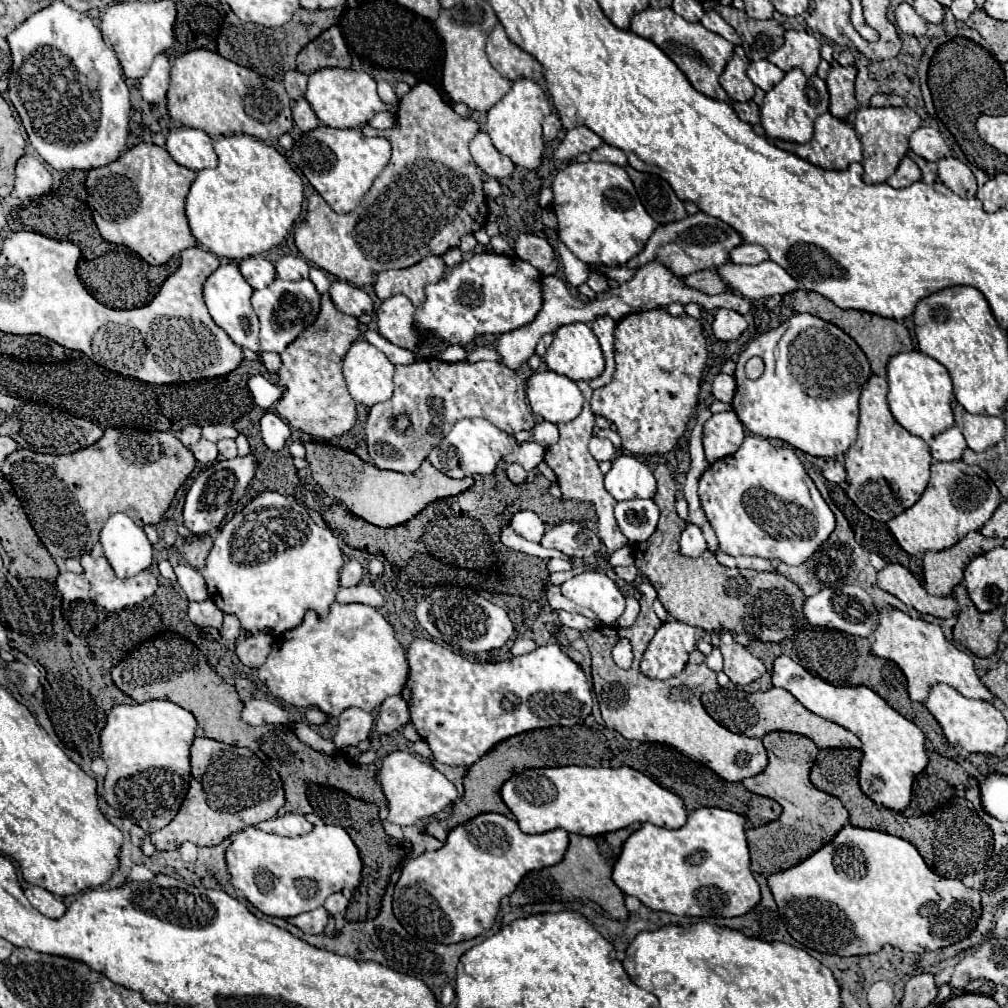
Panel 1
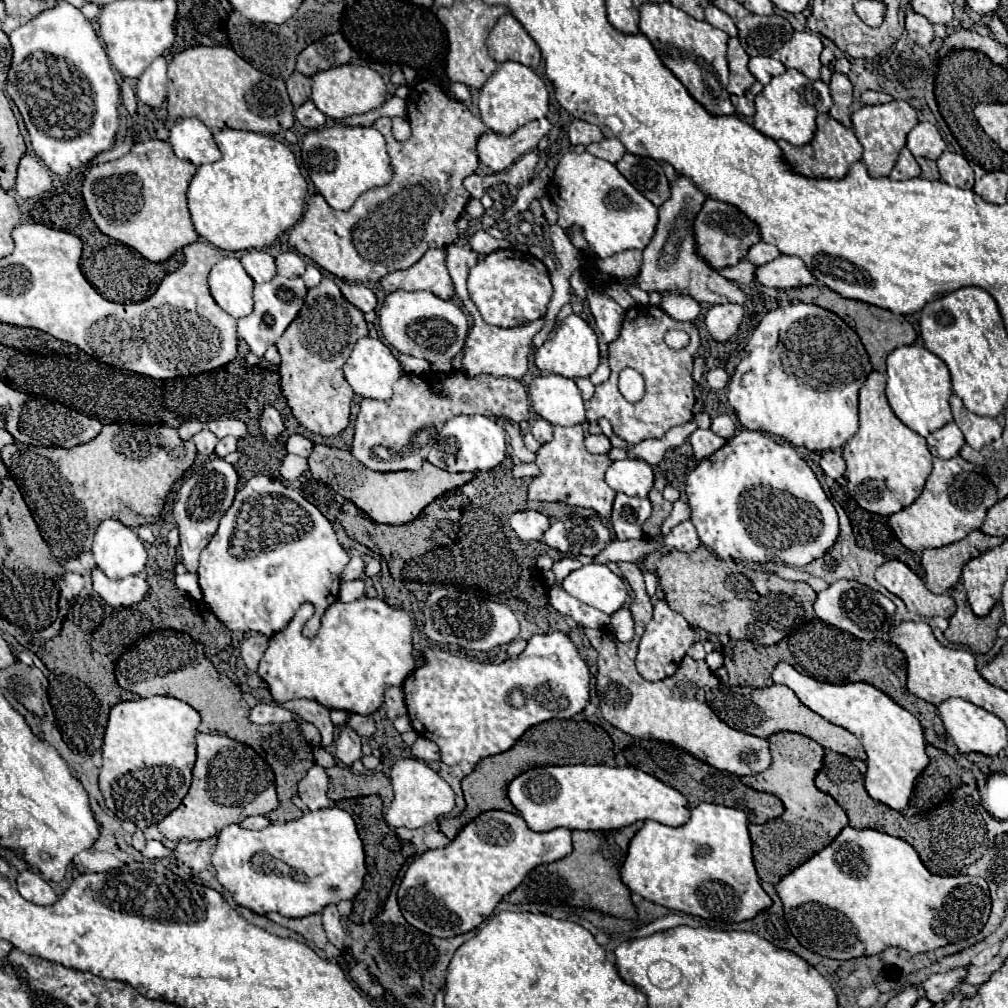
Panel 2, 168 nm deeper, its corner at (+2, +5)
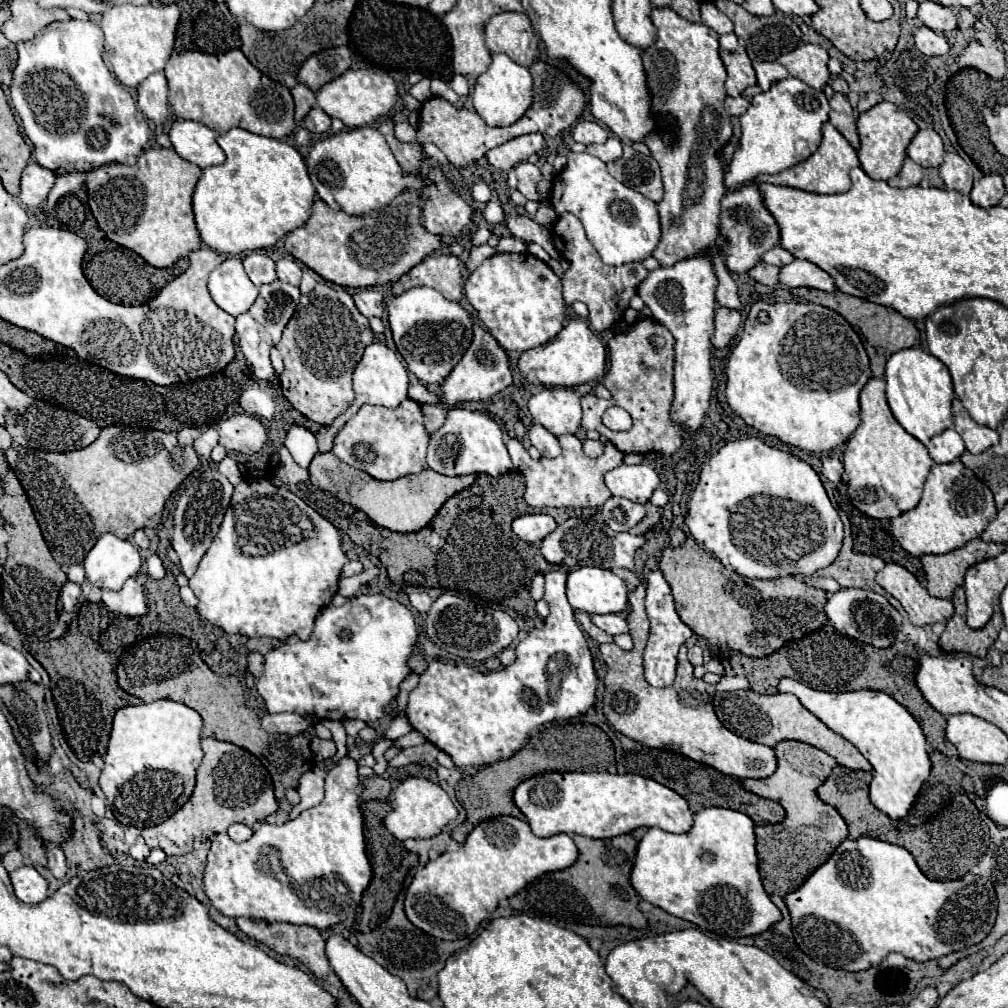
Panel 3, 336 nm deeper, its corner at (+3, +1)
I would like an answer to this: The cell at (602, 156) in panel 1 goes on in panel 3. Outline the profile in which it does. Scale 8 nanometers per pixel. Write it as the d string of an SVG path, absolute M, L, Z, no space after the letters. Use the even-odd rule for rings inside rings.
M610 136L604 144L590 144L586 148L586 152L600 158L602 162L614 162L622 156L622 142L620 142L620 138Z

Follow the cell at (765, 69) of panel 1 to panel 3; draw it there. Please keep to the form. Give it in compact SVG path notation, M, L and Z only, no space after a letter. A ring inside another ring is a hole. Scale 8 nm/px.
M754 62L754 70L758 74L758 86L762 90L768 90L774 82L780 82L790 76L788 70L778 62Z

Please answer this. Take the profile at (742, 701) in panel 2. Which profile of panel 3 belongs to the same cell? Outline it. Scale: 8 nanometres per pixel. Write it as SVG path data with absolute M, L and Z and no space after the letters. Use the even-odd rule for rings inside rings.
M734 690L734 692L716 692L714 708L720 722L734 734L774 748L782 740L798 740L810 746L824 750L826 754L834 756L840 766L852 770L872 770L872 764L852 746L848 740L832 732L824 722L820 721L812 712L808 712L794 694L774 694L762 696L752 690Z

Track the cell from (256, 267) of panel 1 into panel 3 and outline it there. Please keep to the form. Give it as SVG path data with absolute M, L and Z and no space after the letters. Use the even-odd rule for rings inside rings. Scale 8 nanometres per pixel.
M248 252L242 262L244 262L248 278L256 286L262 286L262 284L276 280L276 266L274 266L274 260L270 256L266 256L262 252Z

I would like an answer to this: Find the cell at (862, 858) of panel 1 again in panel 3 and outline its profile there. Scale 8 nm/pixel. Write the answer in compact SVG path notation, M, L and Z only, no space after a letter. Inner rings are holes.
M868 836L858 840L846 838L830 860L784 900L792 916L792 932L800 950L816 964L848 972L862 972L878 966L890 952L900 952L916 962L926 962L978 944L992 930L998 906L990 880L972 874L952 882L928 880L908 850Z

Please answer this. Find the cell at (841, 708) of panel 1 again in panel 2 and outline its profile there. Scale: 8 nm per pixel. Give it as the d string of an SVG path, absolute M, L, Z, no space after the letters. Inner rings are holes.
M779 662L775 666L773 682L789 686L809 710L853 732L861 740L867 754L865 790L869 792L869 796L877 802L887 804L893 810L907 808L915 778L929 764L929 758L925 754L923 728L913 714L909 714L905 708L895 704L887 694L883 694L881 690L877 690L875 686L867 682L827 684L811 676L799 674L787 662Z

